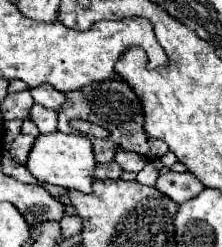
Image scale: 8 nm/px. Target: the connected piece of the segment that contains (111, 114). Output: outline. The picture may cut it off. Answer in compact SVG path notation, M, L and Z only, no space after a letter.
M120 78L102 80L100 84L90 84L88 88L66 92L64 108L58 110L58 130L68 132L68 134L76 132L68 126L68 120L72 120L72 118L82 118L82 120L94 122L94 124L108 130L108 138L104 138L104 140L90 136L90 140L94 144L94 156L98 162L114 160L114 154L118 148L122 148L126 152L136 152L148 160L160 158L162 154L168 152L168 146L162 140L156 140L156 138L150 138L144 134L144 130L142 130L142 124L144 124L142 106L136 100L136 94L132 92L132 88L128 84L124 84L124 80L120 80Z

